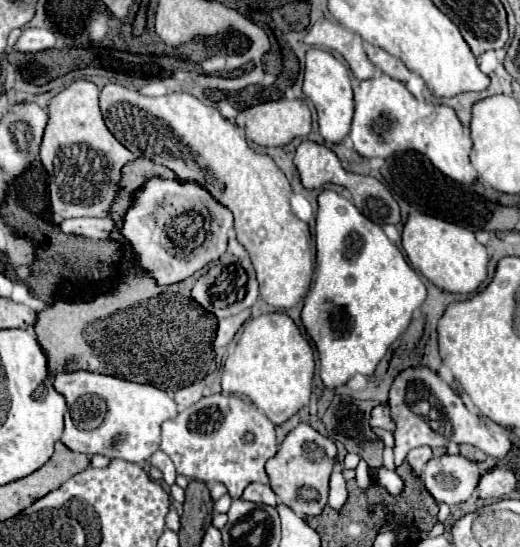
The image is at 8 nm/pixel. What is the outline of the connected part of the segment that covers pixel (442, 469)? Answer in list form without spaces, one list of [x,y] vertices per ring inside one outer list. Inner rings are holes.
[[[444,454],[426,462],[422,470],[422,482],[436,502],[448,506],[466,502],[478,484],[482,470],[464,456]]]

